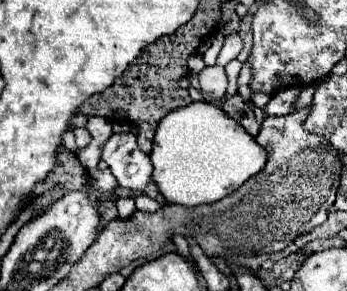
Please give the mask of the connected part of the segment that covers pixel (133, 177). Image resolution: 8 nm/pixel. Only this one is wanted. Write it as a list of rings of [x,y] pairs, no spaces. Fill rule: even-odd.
[[[113,133],[103,145],[101,159],[109,165],[121,187],[141,191],[151,179],[151,161],[137,147],[137,137],[133,133]]]

